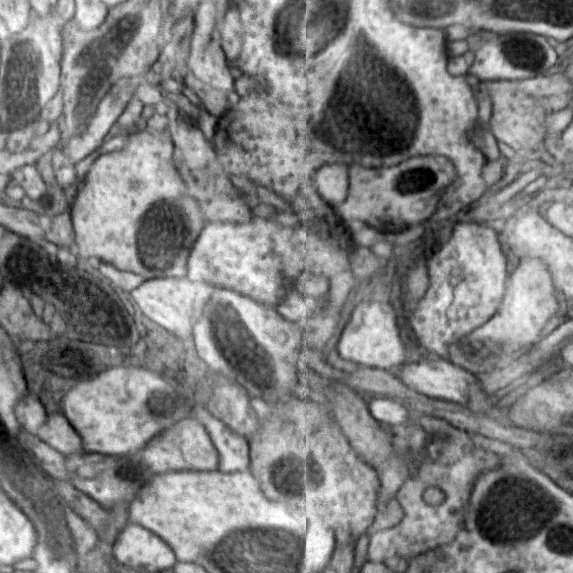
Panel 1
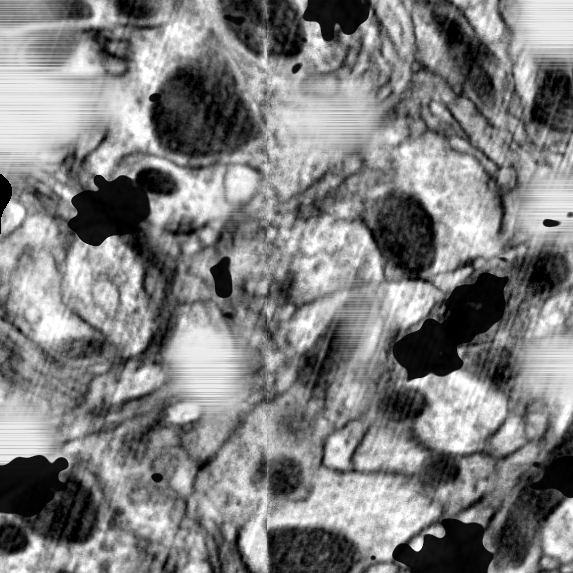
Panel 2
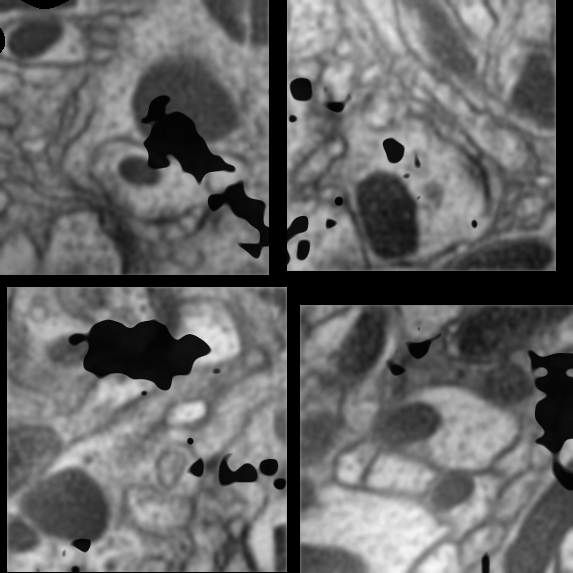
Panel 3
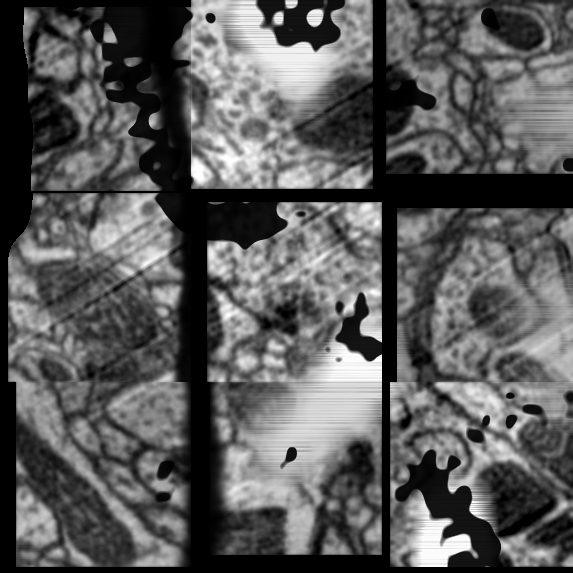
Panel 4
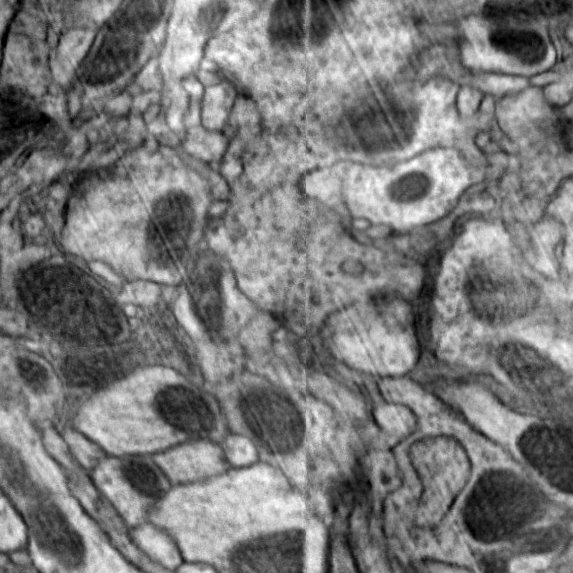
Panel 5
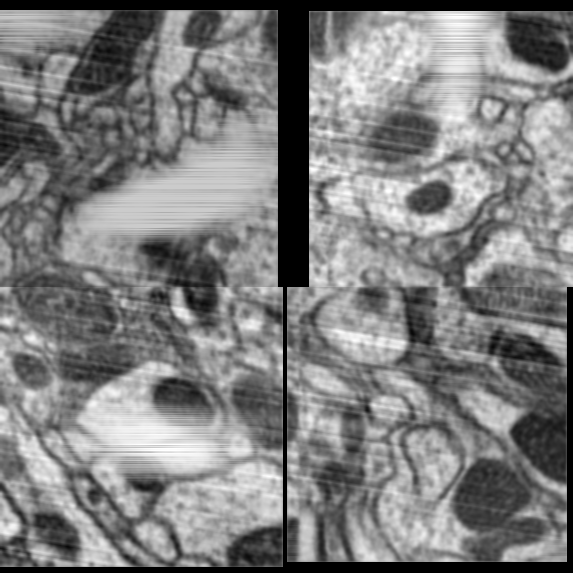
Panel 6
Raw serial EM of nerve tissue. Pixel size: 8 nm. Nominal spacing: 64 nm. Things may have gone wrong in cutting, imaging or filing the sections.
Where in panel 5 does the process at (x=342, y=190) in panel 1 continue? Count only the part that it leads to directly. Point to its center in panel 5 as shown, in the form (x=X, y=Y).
(x=319, y=184)

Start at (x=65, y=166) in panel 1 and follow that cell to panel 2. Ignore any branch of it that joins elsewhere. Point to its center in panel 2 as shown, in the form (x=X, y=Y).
(x=506, y=179)

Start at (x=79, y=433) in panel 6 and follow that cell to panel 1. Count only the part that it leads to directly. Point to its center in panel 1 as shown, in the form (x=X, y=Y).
(x=57, y=433)

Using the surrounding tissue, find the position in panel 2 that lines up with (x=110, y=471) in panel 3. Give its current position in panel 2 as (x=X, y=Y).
(x=104, y=472)

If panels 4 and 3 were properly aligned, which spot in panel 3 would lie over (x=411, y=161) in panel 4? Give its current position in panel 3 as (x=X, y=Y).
(x=134, y=167)

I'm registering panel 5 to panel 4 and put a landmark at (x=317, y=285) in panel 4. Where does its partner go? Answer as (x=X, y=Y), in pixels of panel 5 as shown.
(x=323, y=275)

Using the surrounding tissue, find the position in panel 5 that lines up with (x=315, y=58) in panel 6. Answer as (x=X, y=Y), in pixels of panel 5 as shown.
(x=293, y=48)

